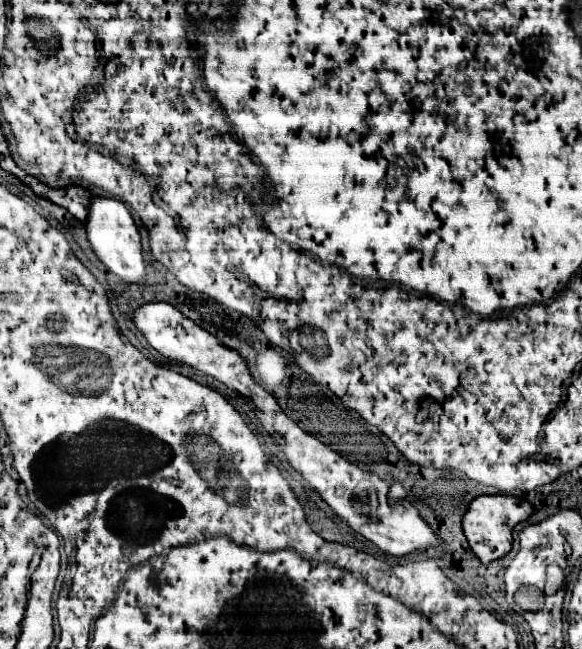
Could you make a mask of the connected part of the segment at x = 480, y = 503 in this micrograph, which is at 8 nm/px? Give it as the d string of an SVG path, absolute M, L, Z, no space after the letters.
M506 494L478 496L478 498L472 500L468 512L464 514L462 528L464 528L464 534L468 538L472 552L484 564L488 564L488 562L498 560L498 558L502 558L504 554L510 552L510 548L512 548L512 528L518 522L528 520L532 514L534 514L534 506L524 498L514 498L514 496L506 496Z

